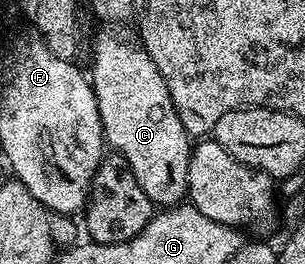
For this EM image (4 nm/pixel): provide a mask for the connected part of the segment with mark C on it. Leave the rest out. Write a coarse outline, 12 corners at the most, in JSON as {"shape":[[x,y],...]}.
{"shape":[[99,34],[106,145],[156,207],[188,197],[193,138],[138,41]]}

